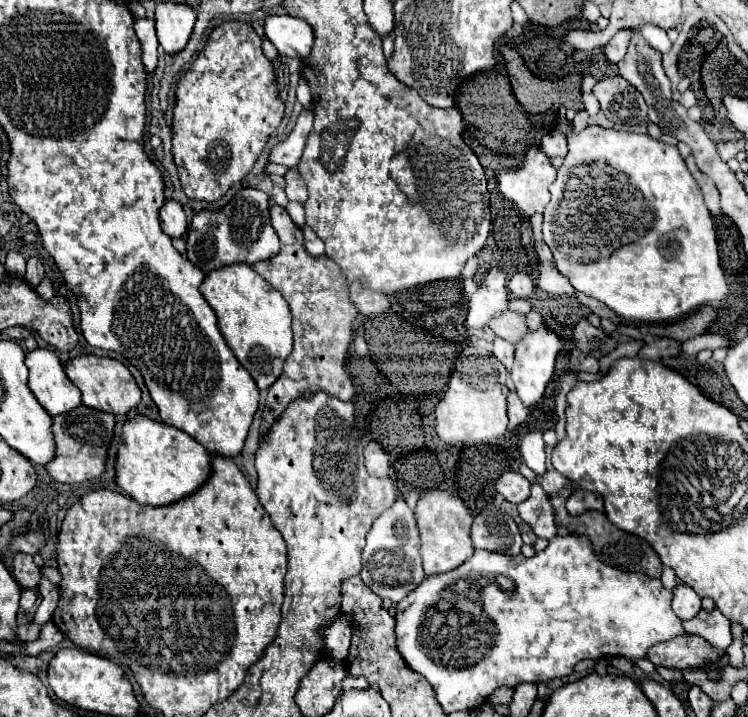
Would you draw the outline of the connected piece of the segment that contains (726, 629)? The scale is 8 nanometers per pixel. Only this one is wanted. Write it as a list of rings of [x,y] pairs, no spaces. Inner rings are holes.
[[[702,610],[692,620],[684,620],[682,626],[684,626],[684,630],[688,634],[702,636],[704,640],[708,640],[712,646],[716,646],[722,652],[726,652],[726,648],[732,642],[730,622],[728,622],[728,618],[724,614],[720,614],[720,610],[714,610],[710,614],[706,610]]]

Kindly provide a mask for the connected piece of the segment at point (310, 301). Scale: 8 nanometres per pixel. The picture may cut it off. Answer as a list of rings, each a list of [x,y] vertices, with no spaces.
[[[272,206],[270,218],[280,238],[280,252],[270,260],[256,262],[252,268],[286,298],[292,310],[294,350],[284,362],[284,372],[268,390],[262,434],[266,434],[274,420],[286,410],[286,406],[304,392],[310,394],[316,390],[328,390],[342,400],[352,398],[354,388],[344,368],[344,360],[352,342],[352,318],[358,314],[356,306],[350,302],[348,286],[344,286],[346,282],[340,268],[328,256],[312,258],[304,250],[302,230],[292,222],[282,206]]]

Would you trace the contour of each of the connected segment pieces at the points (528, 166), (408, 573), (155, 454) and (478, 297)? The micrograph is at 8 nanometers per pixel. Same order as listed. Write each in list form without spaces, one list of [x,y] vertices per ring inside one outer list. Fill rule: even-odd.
[[[530,148],[524,164],[500,178],[500,194],[528,216],[544,212],[550,200],[548,188],[556,180],[556,172],[558,170],[540,148]]]
[[[396,500],[376,522],[372,524],[368,536],[366,536],[366,546],[362,552],[362,580],[374,594],[380,598],[390,598],[394,604],[404,600],[422,580],[424,580],[424,568],[422,568],[422,558],[420,558],[420,536],[416,528],[416,518],[414,512],[408,508],[404,500]]]
[[[136,414],[122,426],[114,468],[116,484],[130,498],[146,506],[166,506],[188,496],[204,484],[204,480],[210,476],[210,454],[186,432]]]
[[[492,268],[476,294],[470,296],[468,310],[468,326],[472,328],[488,328],[488,320],[492,316],[500,316],[500,312],[508,310],[507,274],[500,268]]]

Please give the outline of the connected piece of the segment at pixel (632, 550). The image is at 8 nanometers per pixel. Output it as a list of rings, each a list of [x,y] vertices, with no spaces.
[[[570,486],[564,488],[558,496],[552,496],[552,506],[554,506],[554,512],[556,512],[556,524],[558,526],[566,526],[572,534],[586,534],[592,544],[594,544],[594,550],[598,554],[598,558],[610,566],[616,566],[620,570],[628,570],[628,572],[642,572],[650,578],[660,578],[662,574],[662,562],[660,558],[656,556],[656,552],[652,550],[652,546],[648,546],[646,540],[634,536],[634,534],[628,534],[624,530],[618,530],[614,524],[608,522],[606,514],[604,512],[596,512],[596,510],[588,510],[584,512],[582,516],[570,516],[564,508],[564,502],[566,498],[570,496]]]

